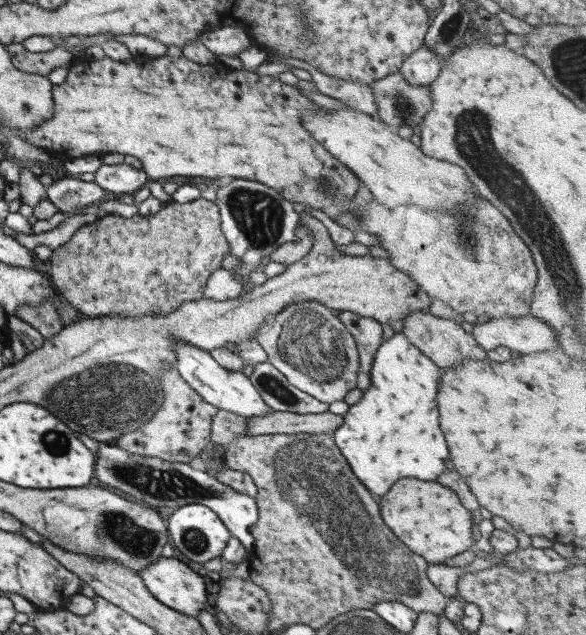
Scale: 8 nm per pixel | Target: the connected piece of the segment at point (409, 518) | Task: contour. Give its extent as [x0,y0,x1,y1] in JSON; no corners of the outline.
[378,479,474,563]

